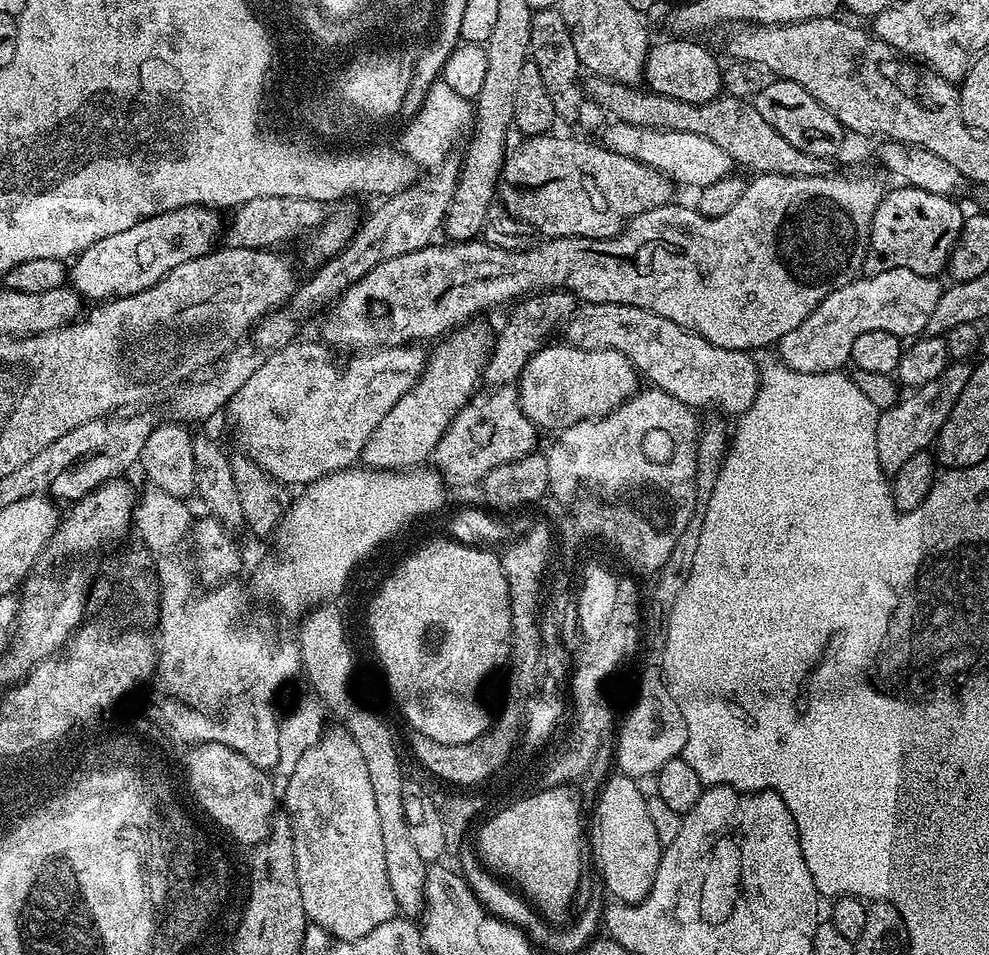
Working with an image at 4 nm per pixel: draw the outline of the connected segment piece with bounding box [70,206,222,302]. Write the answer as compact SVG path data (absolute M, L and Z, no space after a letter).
M179 208L140 220L122 234L110 234L102 242L94 242L70 264L70 287L85 301L107 302L130 294L138 294L154 286L174 266L202 258L213 251L216 235L221 235L221 213L211 208Z

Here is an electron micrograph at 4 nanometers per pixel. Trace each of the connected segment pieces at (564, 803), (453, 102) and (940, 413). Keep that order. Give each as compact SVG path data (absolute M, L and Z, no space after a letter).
M564 784L558 785L557 788L550 786L543 798L528 796L528 804L516 804L516 808L501 807L501 812L494 813L481 826L476 838L474 837L474 847L480 860L493 873L504 878L509 876L513 881L508 880L517 889L522 890L523 895L535 905L540 915L545 916L550 922L563 921L569 915L580 881L582 857L576 852L576 820L582 815L582 809L578 792L577 796L574 789L567 788Z
M443 78L436 80L435 84L425 94L419 110L403 126L404 133L400 136L399 151L411 158L417 169L435 170L449 159L448 151L452 143L460 136L464 127L471 125L474 120L473 101L462 98L460 94L454 94L450 86L446 86Z
M968 362L949 363L938 378L909 391L894 406L881 411L876 427L876 445L878 462L885 474L897 472L902 462L908 461L914 454L929 451L935 445L936 435L942 430L950 410L954 410L954 402L958 402L958 394L962 394L972 370L973 365Z

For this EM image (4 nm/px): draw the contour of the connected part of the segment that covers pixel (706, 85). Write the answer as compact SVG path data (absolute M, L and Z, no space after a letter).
M672 38L668 42L656 43L649 49L644 64L644 80L653 92L694 105L706 104L719 99L723 93L723 69L713 54L704 46L690 42L688 38Z

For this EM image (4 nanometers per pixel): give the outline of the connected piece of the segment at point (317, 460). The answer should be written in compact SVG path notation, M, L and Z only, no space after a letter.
M293 342L277 352L265 355L264 364L253 367L250 378L233 394L226 412L236 423L243 455L248 456L281 485L303 486L341 468L351 468L361 459L370 434L390 414L390 410L411 390L424 375L426 352L420 346L378 348L367 354L352 354L339 368L328 357L329 349L323 343L300 344Z

